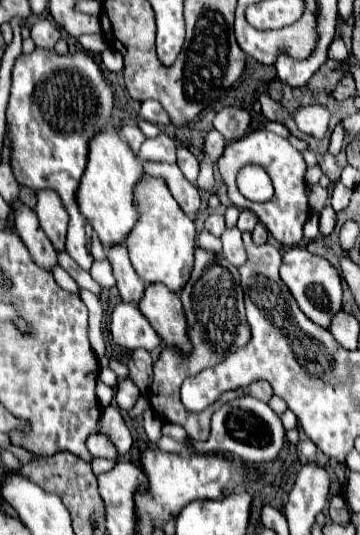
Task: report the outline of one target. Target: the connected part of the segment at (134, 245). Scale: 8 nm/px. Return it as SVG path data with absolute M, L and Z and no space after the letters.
M143 175L137 183L135 191L135 207L139 211L139 219L135 227L129 231L125 243L129 247L129 259L137 271L137 275L145 283L165 283L171 291L179 291L193 269L193 251L195 251L195 235L197 227L191 217L187 217L173 195L169 195L169 187L165 187L165 179L149 179Z

